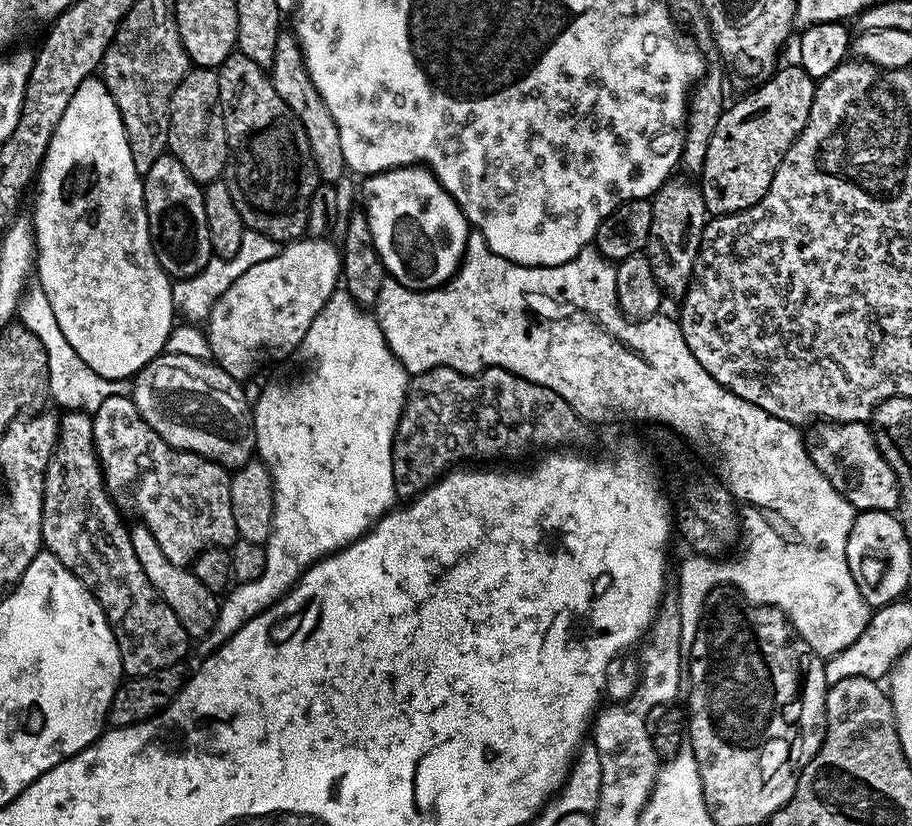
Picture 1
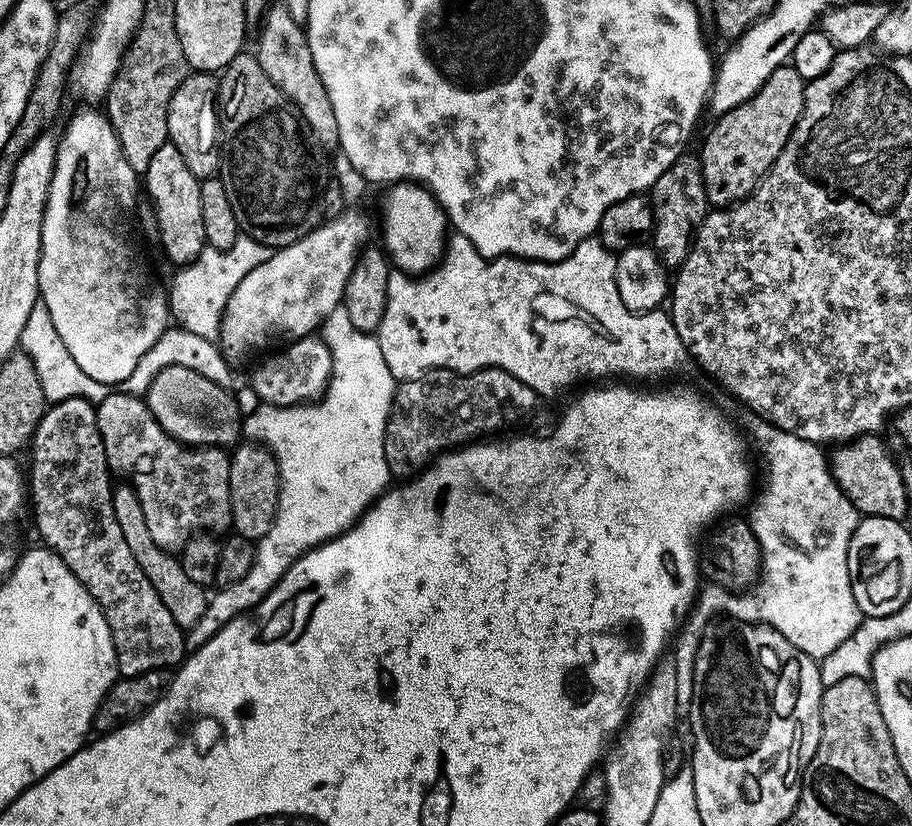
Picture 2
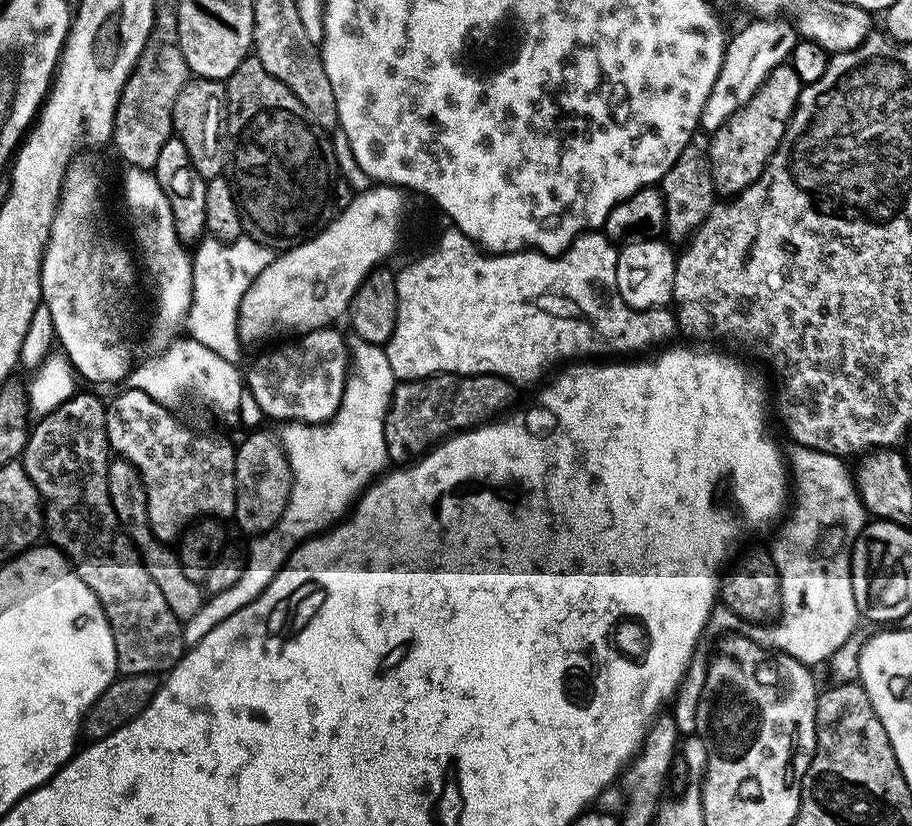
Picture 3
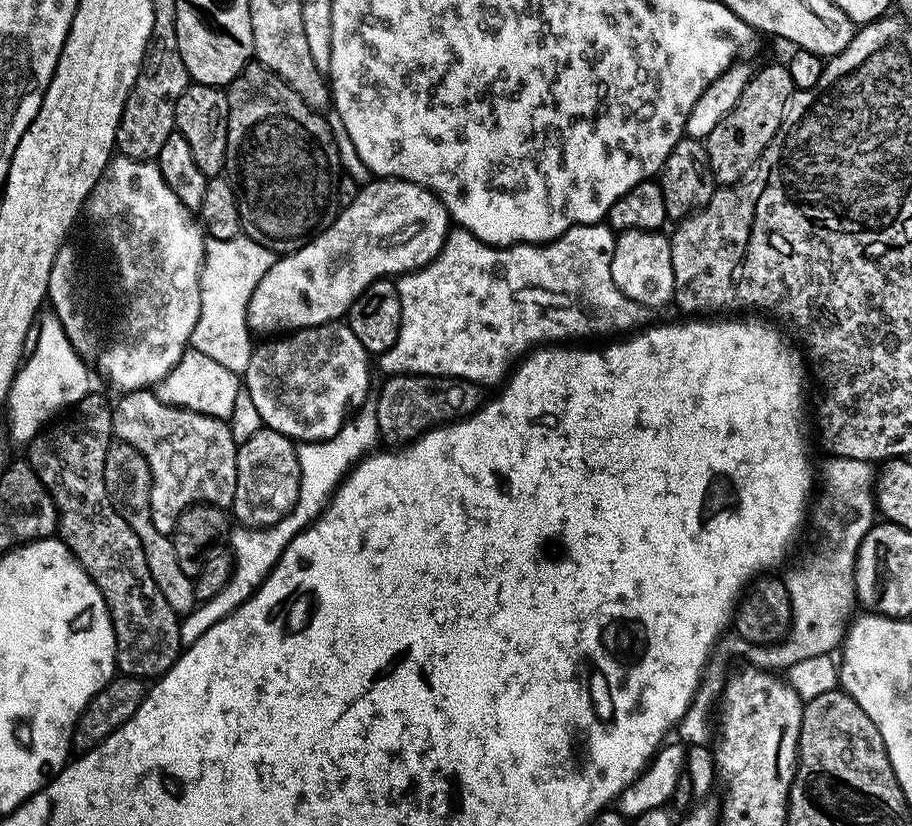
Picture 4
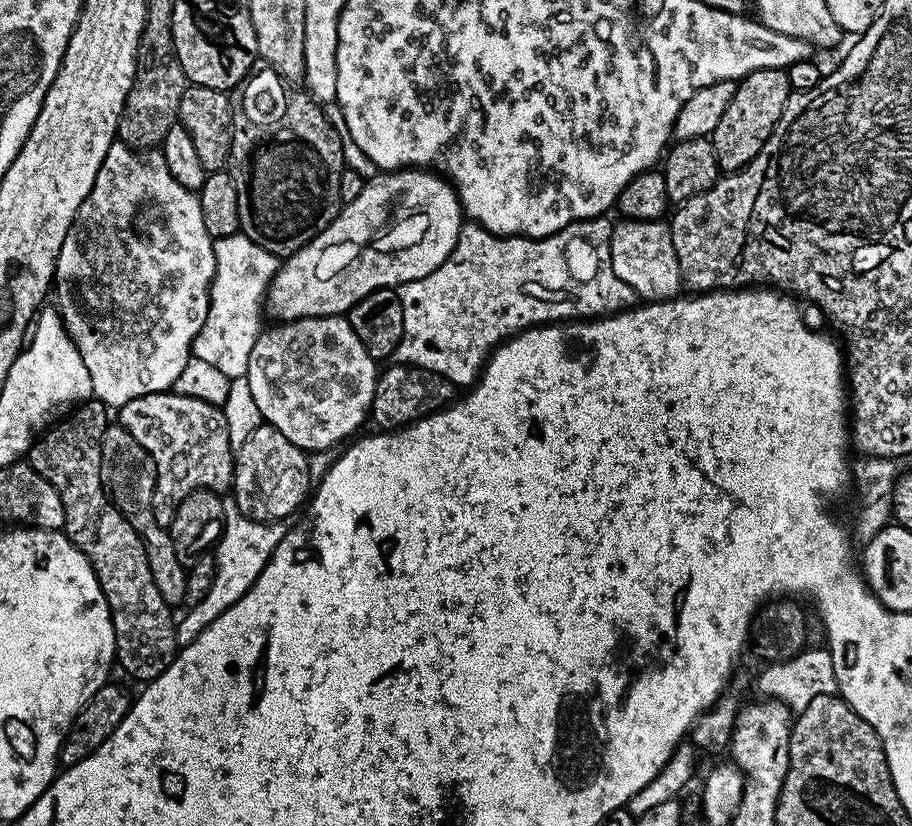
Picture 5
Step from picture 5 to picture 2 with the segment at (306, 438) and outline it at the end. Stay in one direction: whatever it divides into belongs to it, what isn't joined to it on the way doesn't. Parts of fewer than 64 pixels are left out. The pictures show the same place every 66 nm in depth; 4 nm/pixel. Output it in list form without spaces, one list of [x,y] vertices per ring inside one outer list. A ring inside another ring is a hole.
[[[319,335],[304,336],[277,352],[280,353],[269,355],[269,360],[252,372],[250,385],[260,402],[287,406],[312,402],[323,396],[332,376],[332,355]]]

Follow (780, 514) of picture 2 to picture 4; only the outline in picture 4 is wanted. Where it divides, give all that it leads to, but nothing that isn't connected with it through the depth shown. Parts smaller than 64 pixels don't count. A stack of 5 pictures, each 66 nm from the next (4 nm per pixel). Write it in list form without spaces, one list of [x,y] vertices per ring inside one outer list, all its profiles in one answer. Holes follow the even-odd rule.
[[[829,455],[827,459],[824,469],[818,472],[818,495],[810,512],[811,523],[816,523],[816,532],[821,536],[818,550],[783,577],[792,603],[792,630],[778,648],[784,670],[802,659],[832,654],[841,647],[852,607],[858,604],[854,591],[856,555],[878,516],[877,469],[858,458]]]

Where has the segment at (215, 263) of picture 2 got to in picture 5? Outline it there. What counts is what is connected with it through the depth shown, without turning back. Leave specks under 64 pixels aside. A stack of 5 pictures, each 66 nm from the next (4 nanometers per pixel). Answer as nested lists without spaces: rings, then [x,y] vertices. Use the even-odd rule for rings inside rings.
[[[242,234],[218,238],[212,241],[212,245],[214,246],[216,269],[210,286],[210,306],[206,314],[206,322],[202,322],[202,330],[198,330],[192,343],[192,355],[214,366],[230,380],[234,380],[248,374],[250,350],[254,350],[254,342],[260,337],[262,325],[265,323],[263,320],[266,320],[266,297],[268,287],[276,276],[278,258],[270,250],[262,250],[258,242]]]

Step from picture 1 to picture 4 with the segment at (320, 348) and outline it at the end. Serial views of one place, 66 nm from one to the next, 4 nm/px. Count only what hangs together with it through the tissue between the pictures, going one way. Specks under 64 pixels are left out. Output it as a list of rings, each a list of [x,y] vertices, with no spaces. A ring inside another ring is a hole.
[[[364,406],[340,427],[338,434],[334,434],[334,438],[304,442],[297,447],[300,489],[296,505],[282,519],[268,528],[236,526],[231,529],[230,551],[233,565],[230,582],[226,582],[226,586],[222,586],[222,590],[218,590],[214,598],[197,603],[196,607],[181,619],[181,645],[187,646],[198,642],[198,638],[202,638],[202,634],[206,634],[206,630],[210,630],[214,622],[226,618],[226,614],[242,606],[242,602],[249,600],[259,590],[262,582],[278,562],[282,550],[286,550],[286,546],[303,528],[307,528],[319,518],[320,513],[328,507],[332,493],[340,487],[341,480],[377,447],[379,440],[380,431],[376,413],[371,407]]]

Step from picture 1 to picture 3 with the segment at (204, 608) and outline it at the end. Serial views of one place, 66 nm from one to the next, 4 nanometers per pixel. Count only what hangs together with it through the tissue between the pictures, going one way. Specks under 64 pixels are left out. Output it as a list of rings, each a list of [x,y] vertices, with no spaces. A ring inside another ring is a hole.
[[[116,458],[109,463],[108,493],[118,522],[121,526],[126,526],[128,537],[132,539],[132,544],[136,547],[140,561],[146,566],[146,570],[150,570],[150,578],[154,578],[154,582],[158,582],[158,590],[162,590],[166,603],[170,605],[170,610],[174,610],[174,614],[182,622],[194,618],[194,614],[198,614],[198,610],[204,605],[205,589],[201,585],[190,582],[190,578],[186,578],[179,555],[173,549],[171,552],[168,549],[171,547],[154,534],[148,521],[144,478],[130,461]]]

